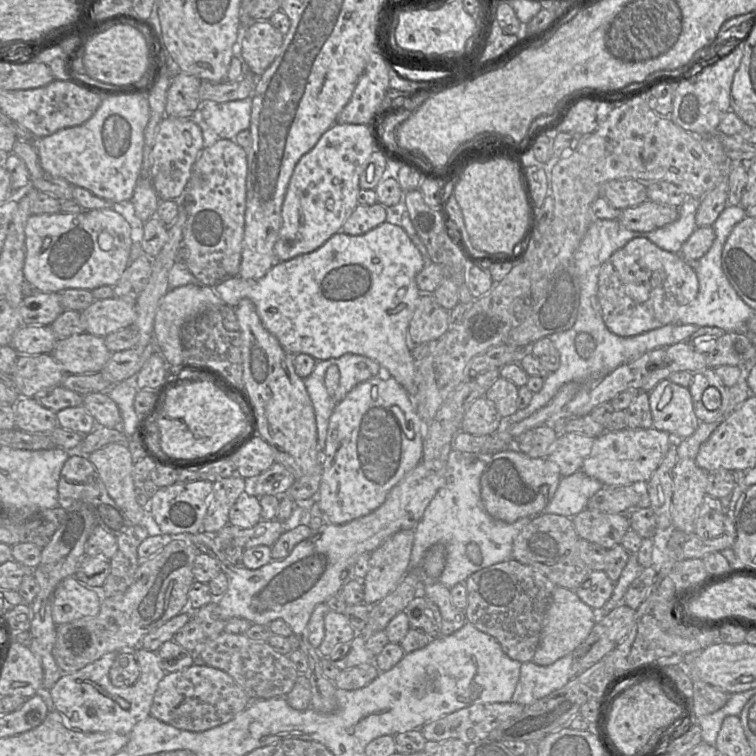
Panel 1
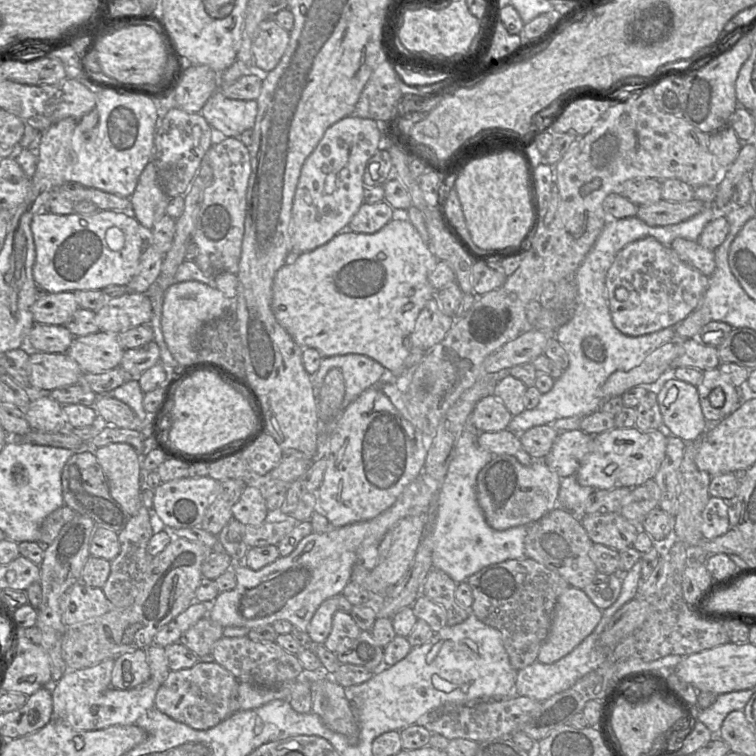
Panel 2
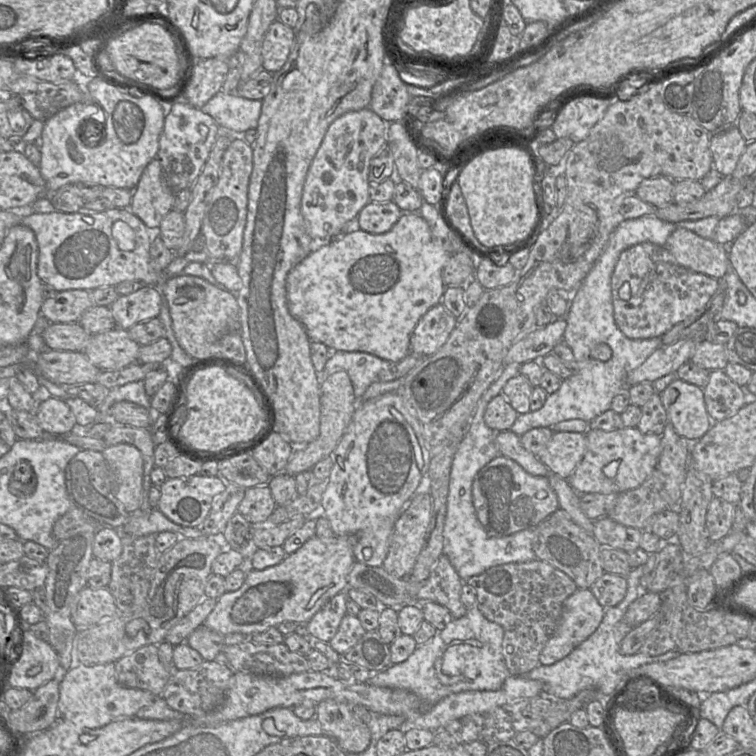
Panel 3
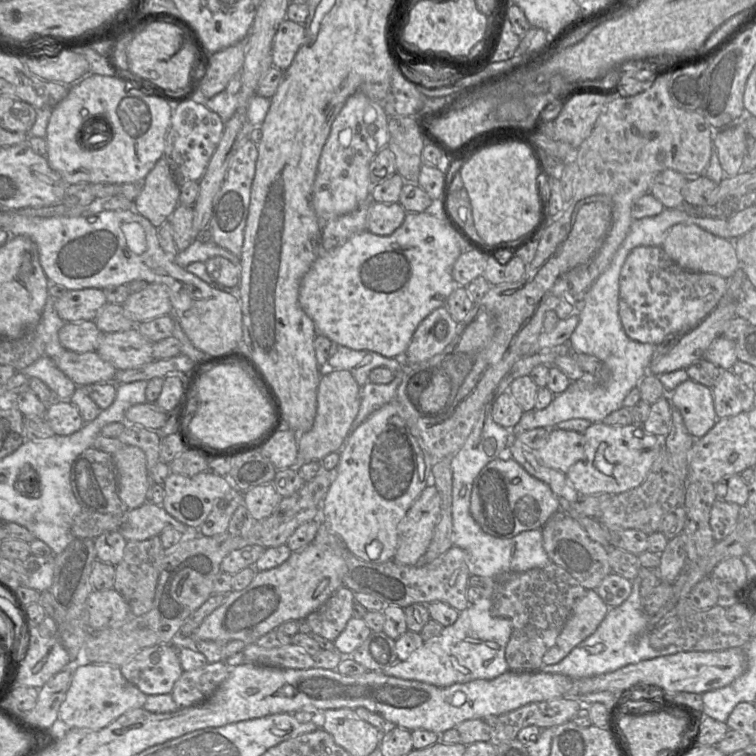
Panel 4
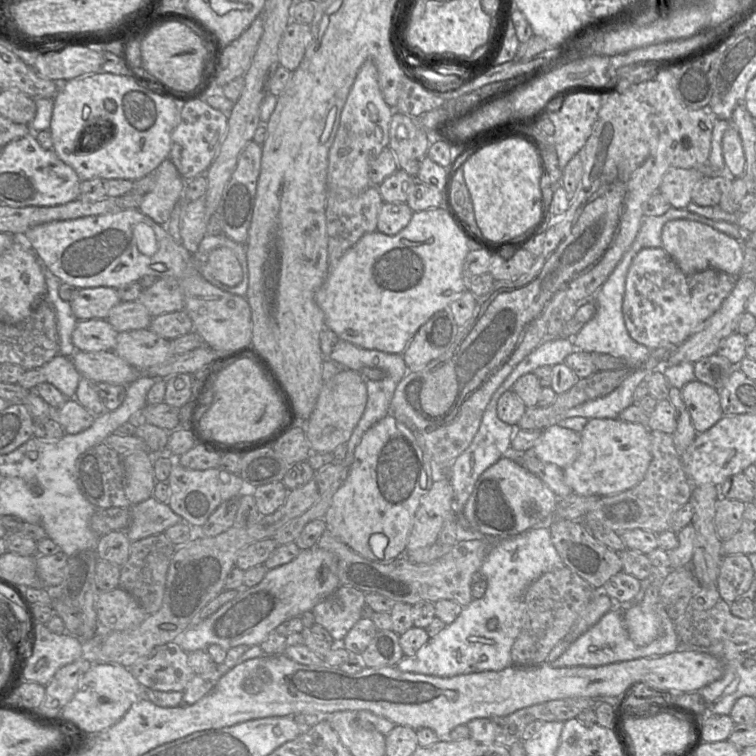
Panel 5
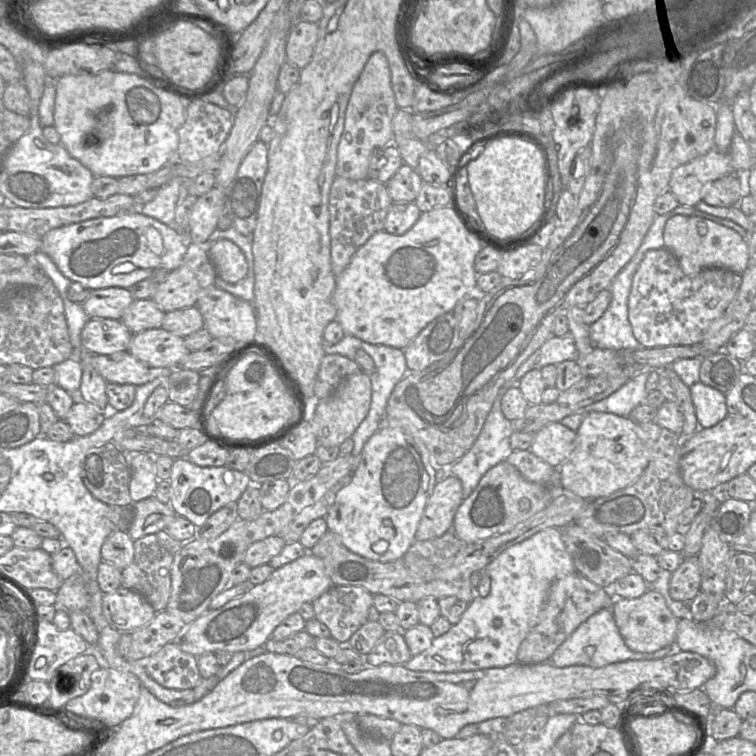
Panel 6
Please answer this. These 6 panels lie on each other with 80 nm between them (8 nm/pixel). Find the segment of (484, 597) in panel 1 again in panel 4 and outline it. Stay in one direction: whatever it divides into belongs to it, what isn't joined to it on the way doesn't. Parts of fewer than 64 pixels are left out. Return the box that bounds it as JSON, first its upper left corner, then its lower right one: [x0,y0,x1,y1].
[491,563,586,672]

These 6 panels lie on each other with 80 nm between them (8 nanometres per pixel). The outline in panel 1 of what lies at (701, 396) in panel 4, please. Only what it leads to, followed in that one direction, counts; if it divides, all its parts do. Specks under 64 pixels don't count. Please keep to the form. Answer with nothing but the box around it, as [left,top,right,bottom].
[648,379,700,440]

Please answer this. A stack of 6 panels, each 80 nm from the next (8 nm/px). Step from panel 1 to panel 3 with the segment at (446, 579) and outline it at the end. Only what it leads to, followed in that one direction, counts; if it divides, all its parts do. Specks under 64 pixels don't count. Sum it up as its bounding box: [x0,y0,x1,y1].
[443,363,537,582]

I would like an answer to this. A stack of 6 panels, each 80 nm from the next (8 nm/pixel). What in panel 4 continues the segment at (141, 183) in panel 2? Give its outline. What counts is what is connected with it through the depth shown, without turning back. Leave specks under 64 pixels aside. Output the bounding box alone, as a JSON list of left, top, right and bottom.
[134,157,181,228]

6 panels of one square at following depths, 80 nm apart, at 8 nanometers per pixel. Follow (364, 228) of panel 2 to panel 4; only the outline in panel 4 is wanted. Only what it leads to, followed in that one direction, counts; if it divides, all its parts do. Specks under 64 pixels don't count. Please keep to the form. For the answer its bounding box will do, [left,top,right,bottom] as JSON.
[367,203,407,236]

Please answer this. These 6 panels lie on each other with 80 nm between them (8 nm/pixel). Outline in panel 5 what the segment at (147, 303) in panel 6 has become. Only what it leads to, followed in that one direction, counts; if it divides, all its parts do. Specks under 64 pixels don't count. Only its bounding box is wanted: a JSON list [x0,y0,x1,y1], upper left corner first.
[106,301,152,332]

